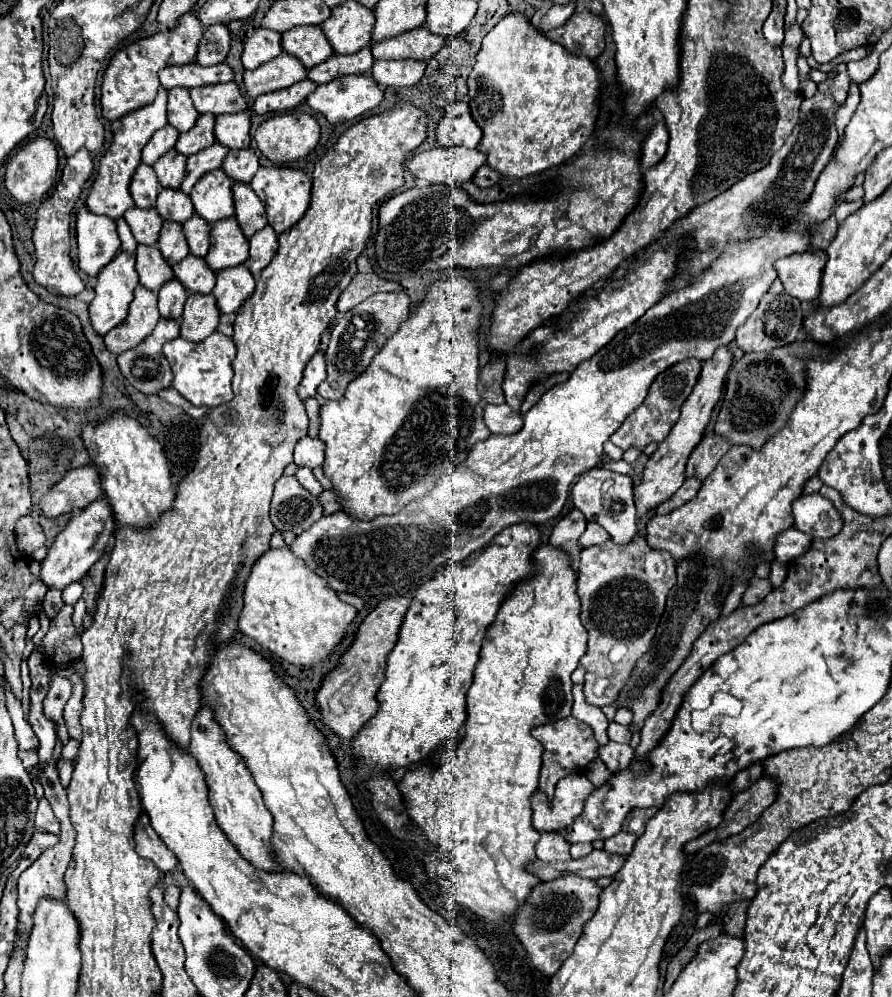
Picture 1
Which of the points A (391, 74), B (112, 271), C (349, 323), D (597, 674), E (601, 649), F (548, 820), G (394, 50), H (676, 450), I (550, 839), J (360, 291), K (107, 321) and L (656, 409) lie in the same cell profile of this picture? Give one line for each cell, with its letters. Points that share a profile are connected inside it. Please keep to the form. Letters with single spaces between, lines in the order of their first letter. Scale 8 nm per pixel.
A
B K
C
D E
F
G
H
I
J
L

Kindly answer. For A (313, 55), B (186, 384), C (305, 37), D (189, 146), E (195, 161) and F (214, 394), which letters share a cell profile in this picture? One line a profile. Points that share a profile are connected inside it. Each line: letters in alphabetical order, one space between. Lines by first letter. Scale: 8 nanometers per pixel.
A C
B F
D
E

